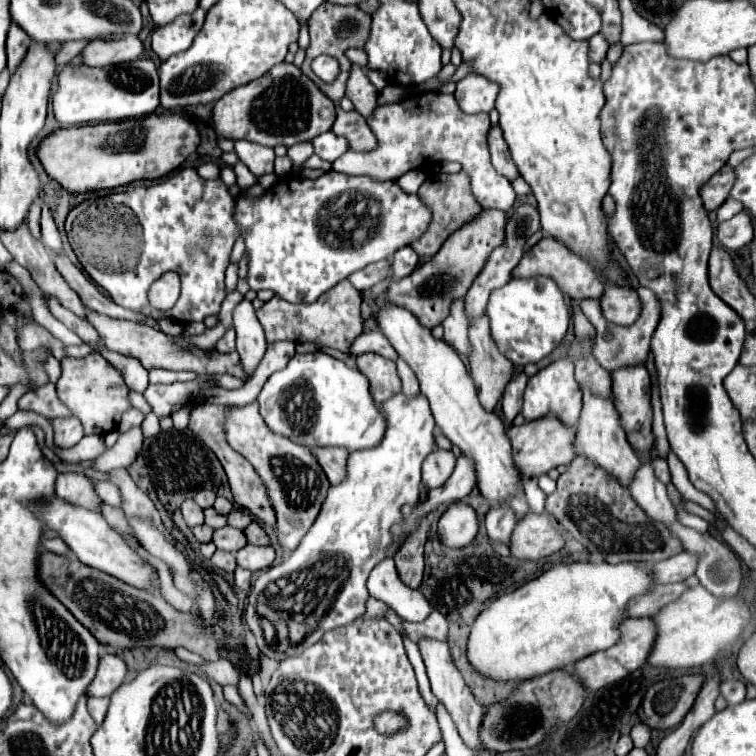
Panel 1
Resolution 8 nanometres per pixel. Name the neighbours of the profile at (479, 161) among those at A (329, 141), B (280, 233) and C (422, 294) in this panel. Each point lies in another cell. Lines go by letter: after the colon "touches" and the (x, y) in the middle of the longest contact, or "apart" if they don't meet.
A: touches (339, 155)
B: touches (364, 175)
C: touches (496, 209)

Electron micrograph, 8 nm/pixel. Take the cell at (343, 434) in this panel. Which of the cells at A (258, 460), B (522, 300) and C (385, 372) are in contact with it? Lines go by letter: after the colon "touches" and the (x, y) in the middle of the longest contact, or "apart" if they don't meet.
A: touches (275, 431)
B: apart
C: touches (368, 384)

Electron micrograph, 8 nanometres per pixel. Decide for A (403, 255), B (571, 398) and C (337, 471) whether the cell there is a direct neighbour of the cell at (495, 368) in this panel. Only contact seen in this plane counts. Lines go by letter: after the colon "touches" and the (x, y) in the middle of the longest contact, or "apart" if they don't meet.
A: apart
B: apart
C: apart

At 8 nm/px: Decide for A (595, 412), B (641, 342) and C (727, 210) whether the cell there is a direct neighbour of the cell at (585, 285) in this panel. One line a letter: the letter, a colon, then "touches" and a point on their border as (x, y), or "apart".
A: apart
B: touches (589, 298)
C: apart

